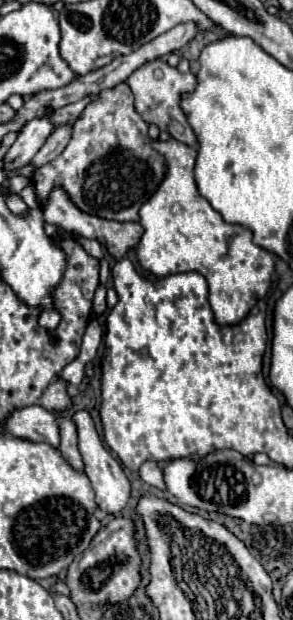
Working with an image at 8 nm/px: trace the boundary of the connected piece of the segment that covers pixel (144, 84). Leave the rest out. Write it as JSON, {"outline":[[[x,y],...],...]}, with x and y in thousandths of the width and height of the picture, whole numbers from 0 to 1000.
{"outline":[[[522,97],[488,103],[474,113],[461,113],[440,126],[433,135],[447,139],[447,148],[461,152],[461,174],[481,181],[488,194],[502,200],[543,203],[543,210],[577,213],[590,223],[638,235],[672,235],[672,219],[659,206],[638,197],[638,187],[618,174],[618,155],[625,152],[659,152],[672,142],[672,123],[659,116],[618,119],[604,110],[584,110],[556,97]]]}

